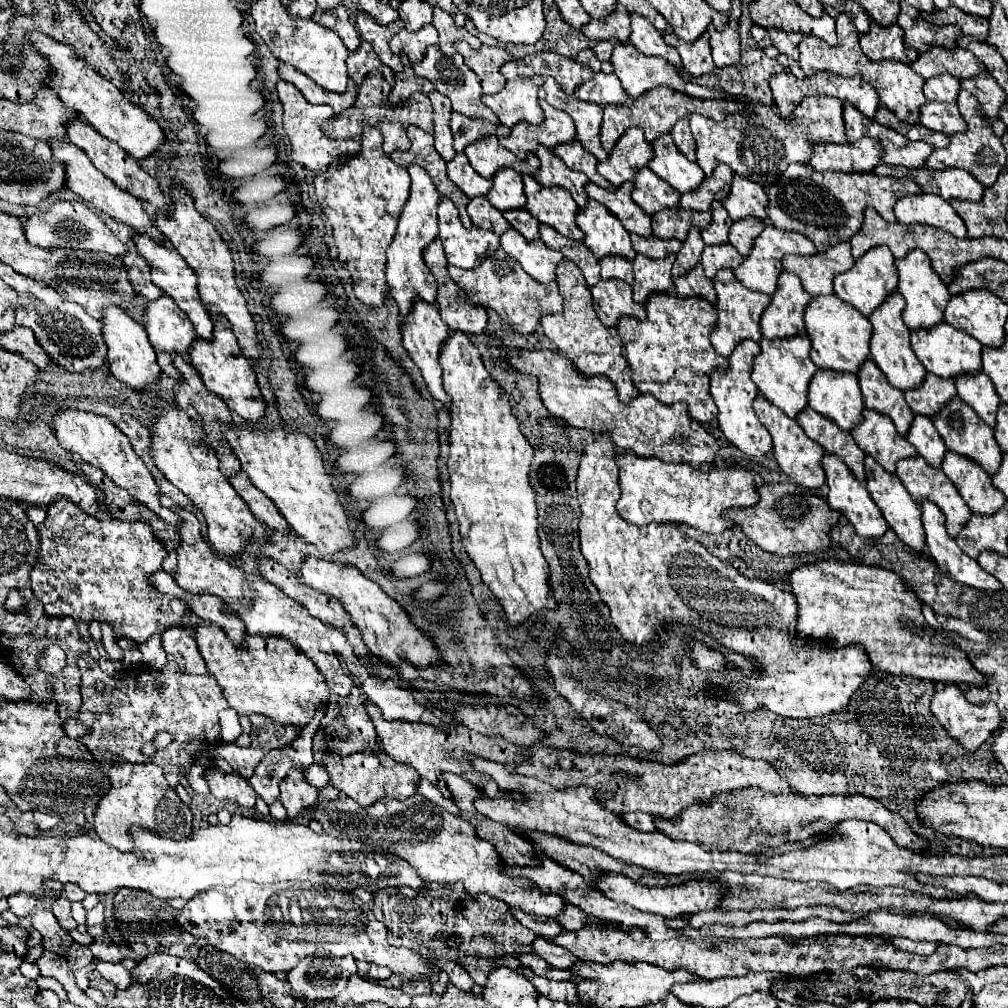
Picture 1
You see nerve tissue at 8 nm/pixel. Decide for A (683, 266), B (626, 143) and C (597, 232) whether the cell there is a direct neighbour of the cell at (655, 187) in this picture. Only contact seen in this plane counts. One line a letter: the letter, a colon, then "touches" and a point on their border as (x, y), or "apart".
A: apart
B: touches (637, 171)
C: apart

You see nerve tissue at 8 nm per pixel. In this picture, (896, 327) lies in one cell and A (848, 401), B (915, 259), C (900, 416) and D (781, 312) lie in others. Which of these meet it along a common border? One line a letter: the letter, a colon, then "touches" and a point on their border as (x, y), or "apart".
A: apart
B: touches (903, 310)
C: touches (885, 375)
D: apart

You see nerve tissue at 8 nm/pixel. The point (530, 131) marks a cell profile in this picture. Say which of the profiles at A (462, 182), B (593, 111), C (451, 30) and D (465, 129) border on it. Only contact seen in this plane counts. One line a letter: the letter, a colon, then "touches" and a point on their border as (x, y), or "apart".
A: apart
B: touches (568, 115)
C: apart
D: touches (507, 135)

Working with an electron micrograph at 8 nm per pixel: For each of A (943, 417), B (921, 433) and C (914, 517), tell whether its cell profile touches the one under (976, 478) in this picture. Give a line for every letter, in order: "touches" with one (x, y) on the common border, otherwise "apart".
A: touches (972, 461)
B: touches (943, 459)
C: apart

